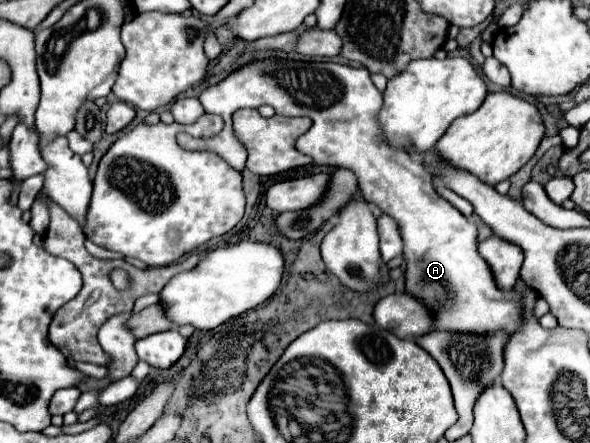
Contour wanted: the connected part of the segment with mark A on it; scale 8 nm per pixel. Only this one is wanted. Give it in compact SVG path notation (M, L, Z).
M265 58L237 68L219 84L205 88L199 100L209 114L223 116L225 128L215 138L185 144L185 148L217 152L235 170L245 168L247 150L233 132L233 112L269 104L281 116L309 116L313 126L299 136L297 148L311 156L315 164L351 168L361 182L363 198L399 222L407 260L405 288L433 310L437 316L435 330L487 336L495 330L513 334L519 328L519 296L515 290L503 292L497 288L491 270L477 252L477 226L435 192L433 176L421 162L383 140L383 130L377 122L383 96L371 82L367 68Z

